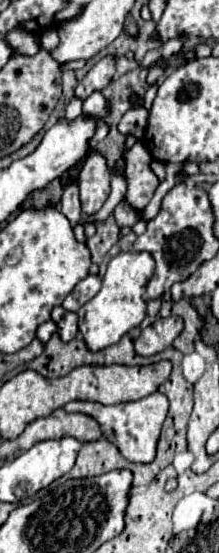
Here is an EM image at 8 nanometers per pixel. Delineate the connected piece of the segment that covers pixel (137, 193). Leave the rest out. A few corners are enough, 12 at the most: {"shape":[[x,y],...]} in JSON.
{"shape":[[141,142],[123,154],[119,176],[125,200],[141,212],[153,198],[159,178],[149,168],[151,154]]}

